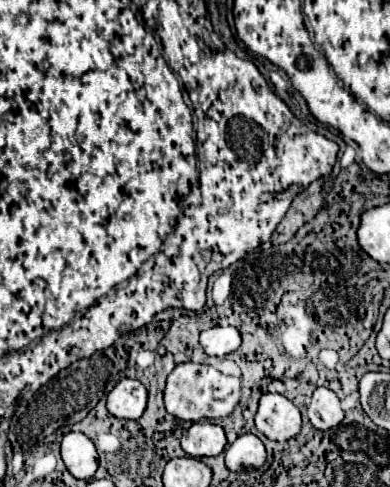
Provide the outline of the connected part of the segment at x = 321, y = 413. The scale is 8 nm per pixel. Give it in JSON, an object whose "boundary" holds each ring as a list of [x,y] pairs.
{"boundary":[[[316,387],[316,391],[312,393],[312,401],[308,405],[308,417],[310,423],[320,431],[338,425],[344,417],[344,411],[336,393],[330,391],[328,387]]]}

